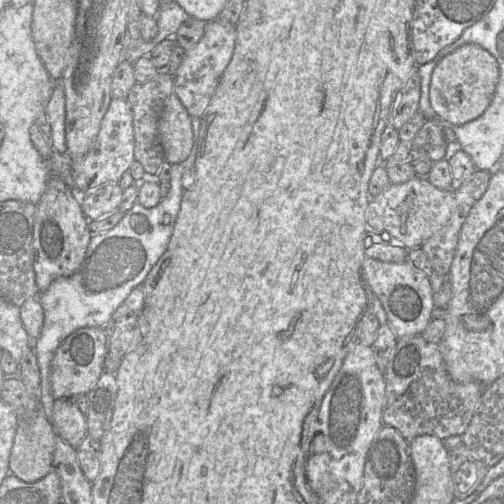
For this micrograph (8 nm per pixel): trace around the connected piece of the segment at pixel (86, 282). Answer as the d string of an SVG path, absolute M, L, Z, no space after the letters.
M193 145L187 160L175 171L171 168L169 193L161 198L157 206L145 208L136 202L115 227L92 235L85 259L76 272L55 279L47 290L39 293L44 324L39 337L33 340L33 349L40 369L40 409L51 425L55 402L51 390L51 362L57 348L65 338L80 328L104 328L131 290L143 284L167 248L183 197L182 175L186 170L193 169L195 158L196 148Z

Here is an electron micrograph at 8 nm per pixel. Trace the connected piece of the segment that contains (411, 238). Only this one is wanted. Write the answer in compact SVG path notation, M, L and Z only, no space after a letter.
M415 176L403 184L391 184L382 194L370 197L366 211L368 230L381 234L387 232L393 246L410 249L421 248L422 244L441 230L449 221L454 206L452 188L440 190L427 177Z

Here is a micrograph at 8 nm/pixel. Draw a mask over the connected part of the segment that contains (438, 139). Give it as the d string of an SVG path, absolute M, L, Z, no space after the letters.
M439 118L425 123L411 141L411 161L448 159L448 145Z

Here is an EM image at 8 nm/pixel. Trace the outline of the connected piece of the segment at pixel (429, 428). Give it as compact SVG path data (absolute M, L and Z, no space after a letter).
M422 335L397 339L384 378L386 404L382 415L383 424L397 429L409 443L424 434L434 435L441 440L453 435L462 435L472 420L484 390L484 386L478 382L457 382L452 379L446 370L438 343L427 342Z

